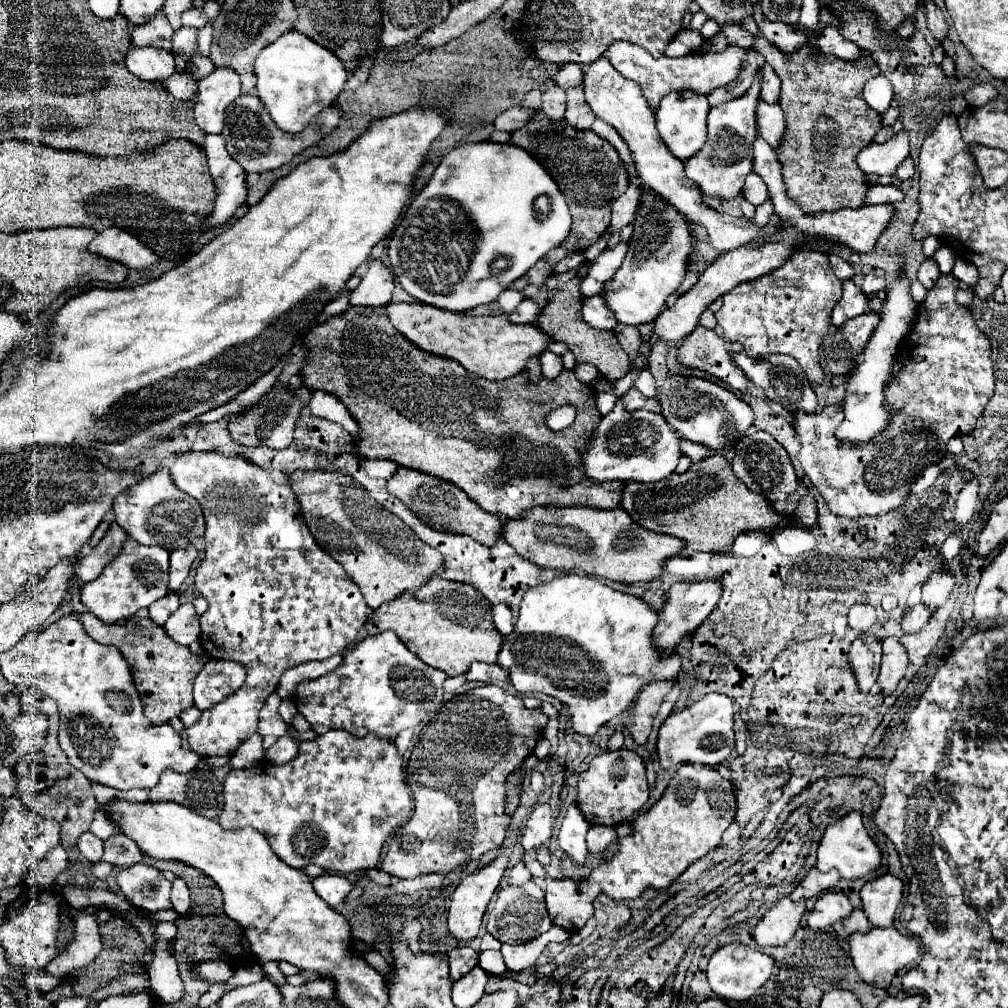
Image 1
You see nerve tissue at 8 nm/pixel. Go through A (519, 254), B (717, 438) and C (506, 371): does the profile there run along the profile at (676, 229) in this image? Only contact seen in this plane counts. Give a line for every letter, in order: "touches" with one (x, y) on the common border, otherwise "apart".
A: apart
B: apart
C: apart

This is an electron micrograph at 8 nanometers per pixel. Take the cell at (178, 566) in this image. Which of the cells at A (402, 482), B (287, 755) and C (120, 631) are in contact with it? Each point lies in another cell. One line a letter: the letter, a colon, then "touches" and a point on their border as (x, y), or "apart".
A: apart
B: apart
C: apart

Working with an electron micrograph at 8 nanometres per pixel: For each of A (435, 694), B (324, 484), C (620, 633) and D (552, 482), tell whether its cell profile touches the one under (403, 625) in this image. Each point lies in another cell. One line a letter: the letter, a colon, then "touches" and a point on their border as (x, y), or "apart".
A: touches (411, 650)
B: touches (405, 591)
C: touches (499, 650)
D: apart

